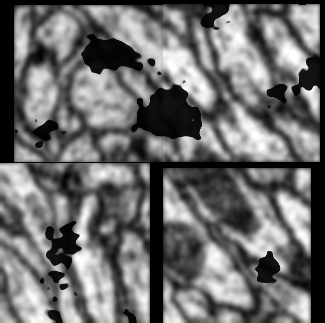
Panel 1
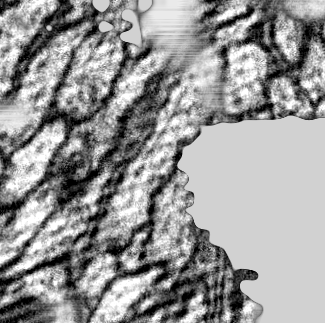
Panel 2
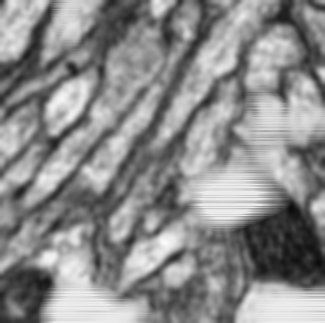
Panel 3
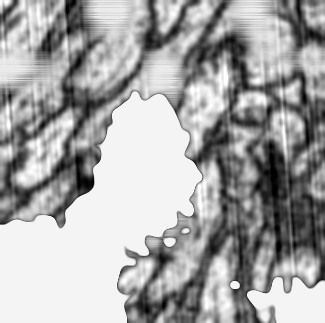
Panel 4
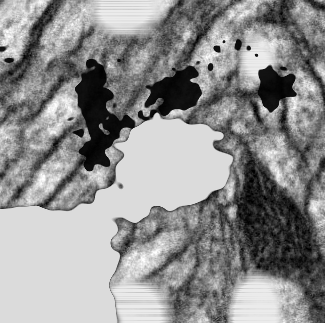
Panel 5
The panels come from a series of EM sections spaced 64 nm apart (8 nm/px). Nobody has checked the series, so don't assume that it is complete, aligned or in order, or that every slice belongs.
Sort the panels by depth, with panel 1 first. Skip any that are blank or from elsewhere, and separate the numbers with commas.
1, 4, 2, 5, 3

